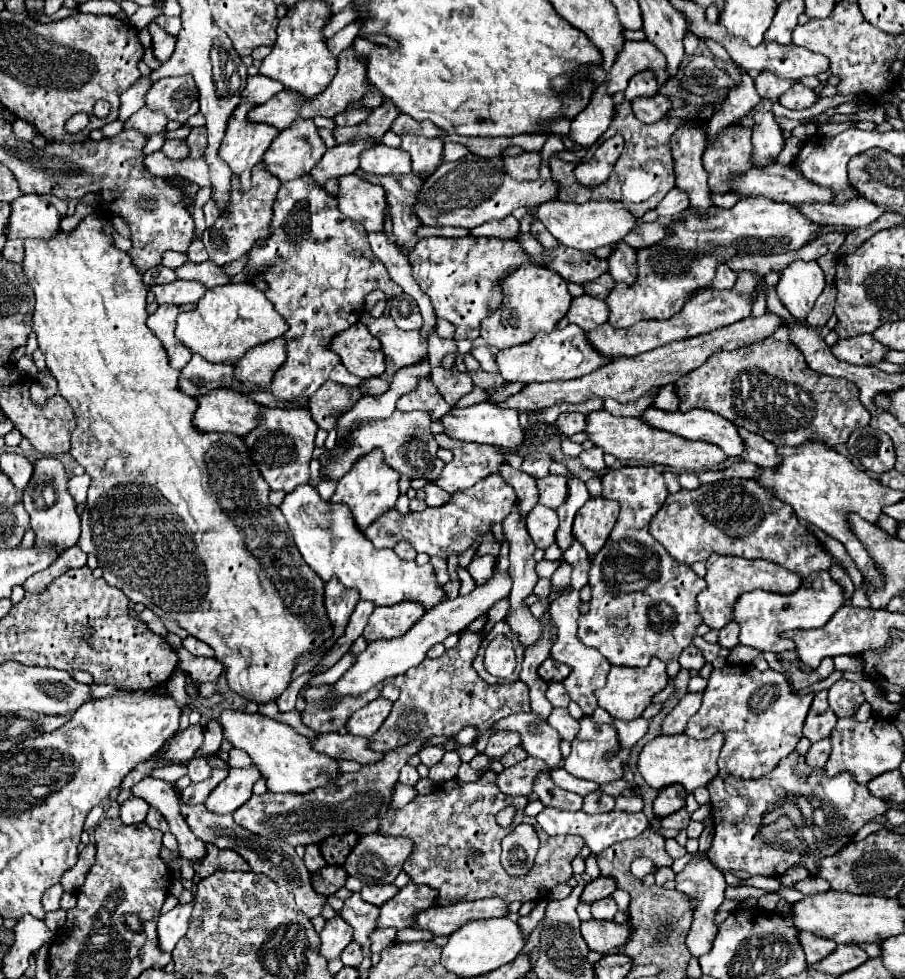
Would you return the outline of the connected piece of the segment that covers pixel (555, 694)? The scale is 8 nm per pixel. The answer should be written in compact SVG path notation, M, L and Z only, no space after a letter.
M561 682L549 684L549 688L547 688L547 698L549 698L549 702L551 702L553 706L561 706L561 708L565 708L565 706L571 702L571 698L569 698L569 694L567 694L567 690L565 690L565 686L563 686Z

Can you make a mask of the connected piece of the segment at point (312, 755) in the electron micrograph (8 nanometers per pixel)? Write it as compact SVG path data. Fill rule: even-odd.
M225 710L219 716L223 726L225 738L235 746L245 750L253 764L261 770L269 792L293 792L293 794L307 794L319 786L325 786L331 780L337 780L339 762L327 754L321 754L313 748L313 744L299 736L291 726L271 720L263 714L247 714L247 712L233 712Z

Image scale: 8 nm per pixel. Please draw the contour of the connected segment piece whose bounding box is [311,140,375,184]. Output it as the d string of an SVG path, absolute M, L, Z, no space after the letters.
M357 140L357 142L345 142L345 144L337 144L333 148L329 148L323 158L319 160L319 164L311 170L311 176L319 182L325 184L327 178L331 176L345 176L345 174L353 174L359 168L359 154L367 148L371 148L375 142L367 142L367 140Z

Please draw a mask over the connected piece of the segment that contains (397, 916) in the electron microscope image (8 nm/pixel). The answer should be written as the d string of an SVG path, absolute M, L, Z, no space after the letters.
M409 882L405 888L397 892L385 906L381 906L379 914L379 928L413 928L415 926L415 916L421 910L437 906L435 902L437 892L429 886L417 886Z

